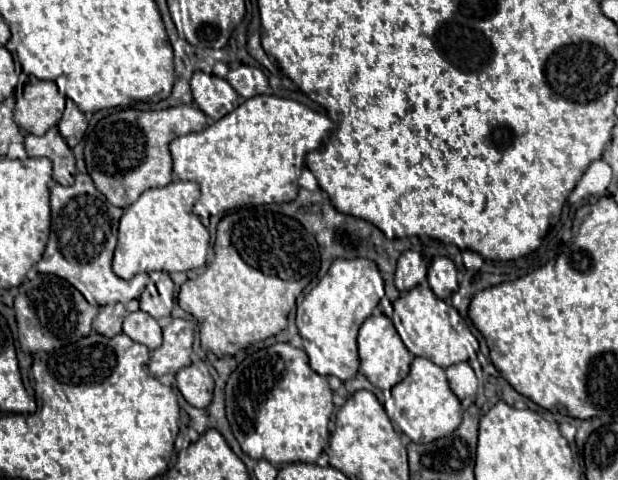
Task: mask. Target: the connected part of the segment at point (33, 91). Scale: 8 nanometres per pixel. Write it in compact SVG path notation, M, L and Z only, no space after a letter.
M33 80L23 90L25 106L17 108L17 124L25 134L41 136L61 120L65 98L59 94L55 82Z

